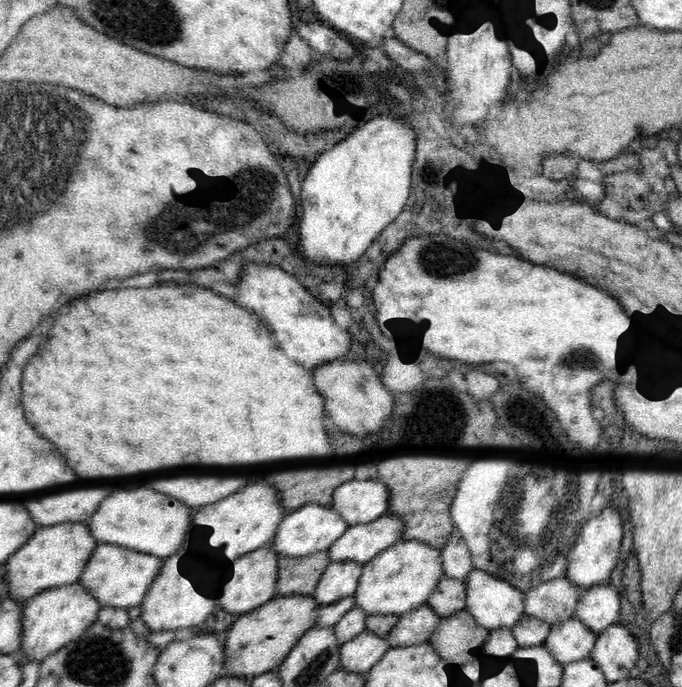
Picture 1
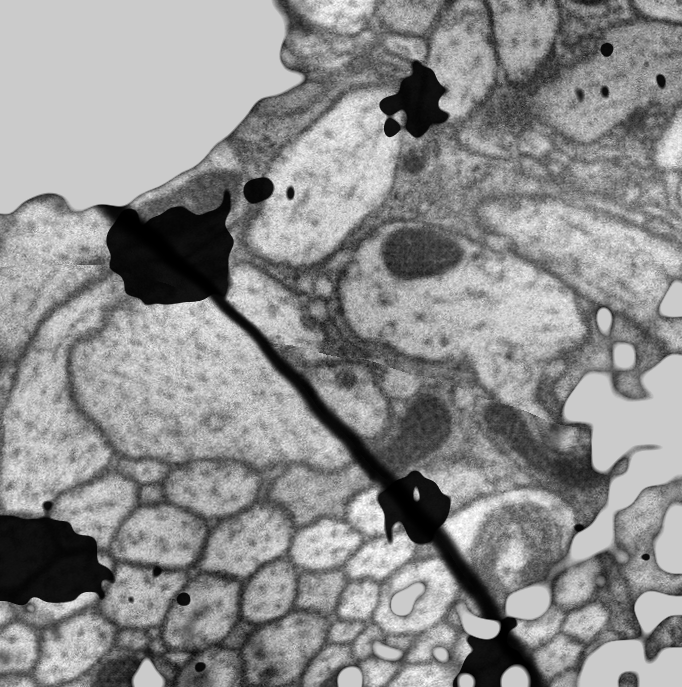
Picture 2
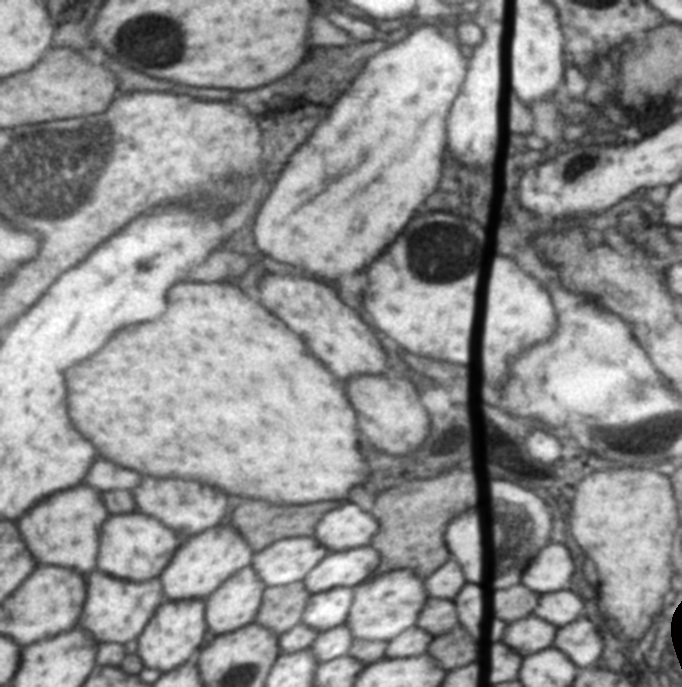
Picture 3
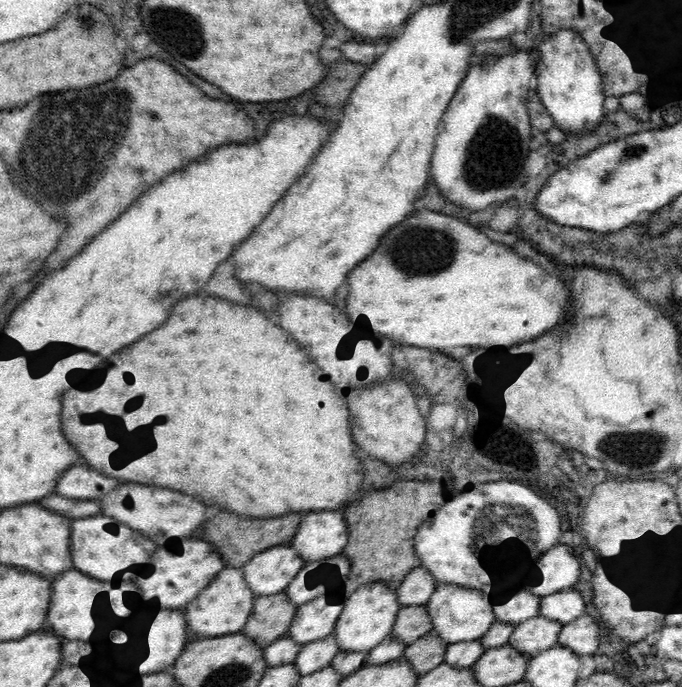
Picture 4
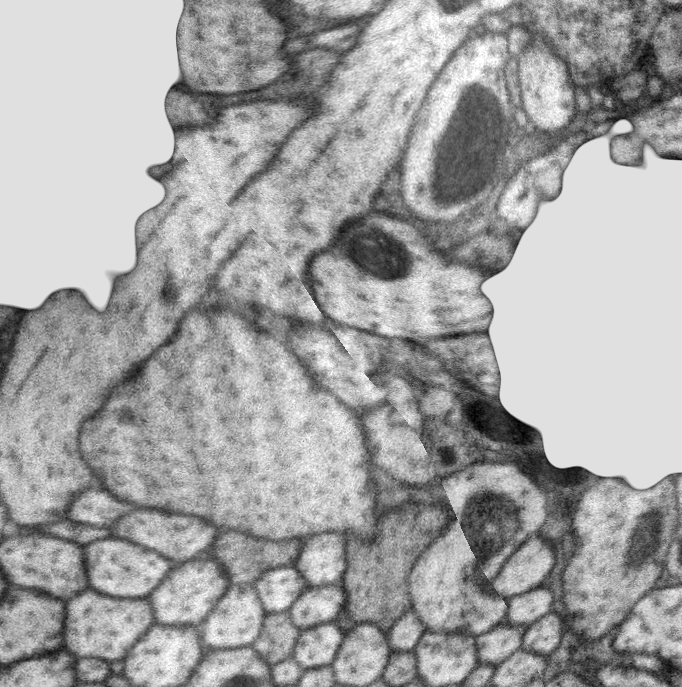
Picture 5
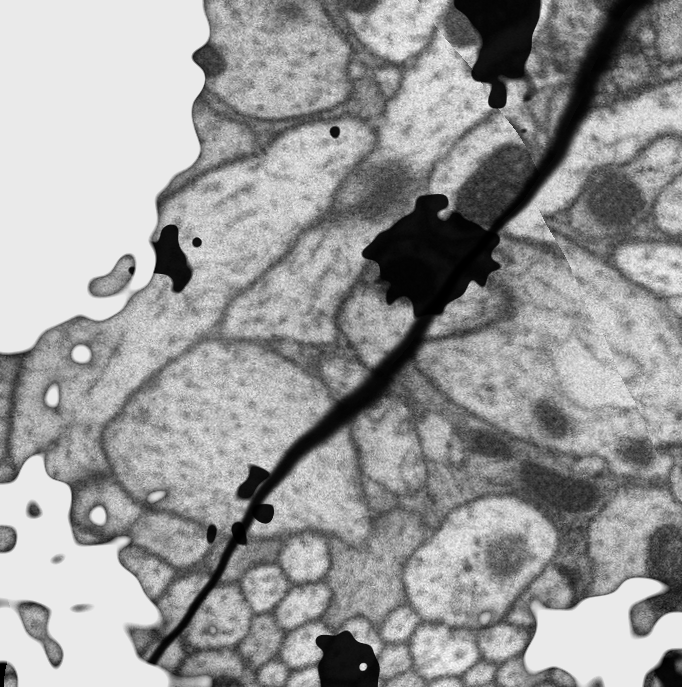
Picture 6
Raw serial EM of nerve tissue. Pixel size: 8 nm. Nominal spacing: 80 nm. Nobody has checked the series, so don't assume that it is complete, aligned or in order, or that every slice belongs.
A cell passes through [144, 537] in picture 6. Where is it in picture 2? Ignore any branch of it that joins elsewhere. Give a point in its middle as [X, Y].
[217, 489]

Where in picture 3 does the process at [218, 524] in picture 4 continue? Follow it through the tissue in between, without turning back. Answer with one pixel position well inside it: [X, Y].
[263, 525]

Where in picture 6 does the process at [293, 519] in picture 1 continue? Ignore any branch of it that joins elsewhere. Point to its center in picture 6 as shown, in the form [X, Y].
[264, 587]

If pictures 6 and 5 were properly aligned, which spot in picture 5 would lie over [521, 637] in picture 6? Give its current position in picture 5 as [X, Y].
[508, 642]

